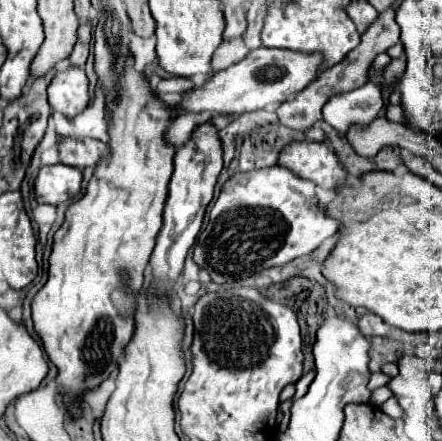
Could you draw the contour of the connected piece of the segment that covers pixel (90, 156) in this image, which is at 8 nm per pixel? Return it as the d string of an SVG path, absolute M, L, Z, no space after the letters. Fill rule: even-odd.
M60 139L58 151L64 165L78 169L96 167L102 157L108 157L108 145L96 139Z

